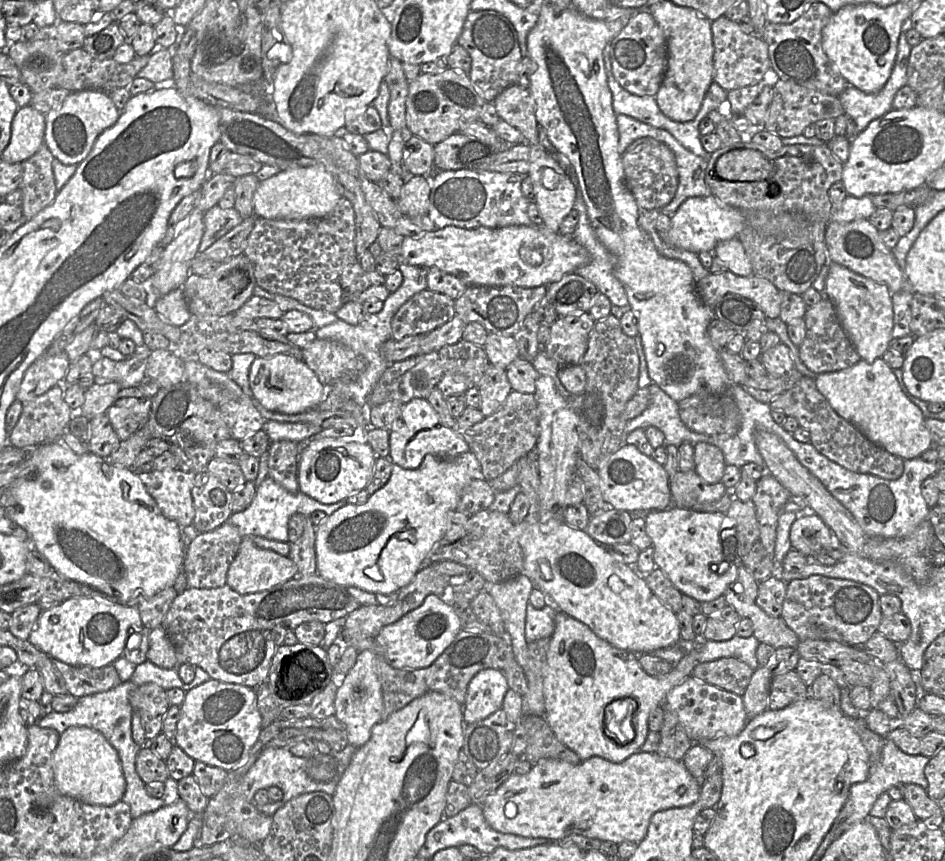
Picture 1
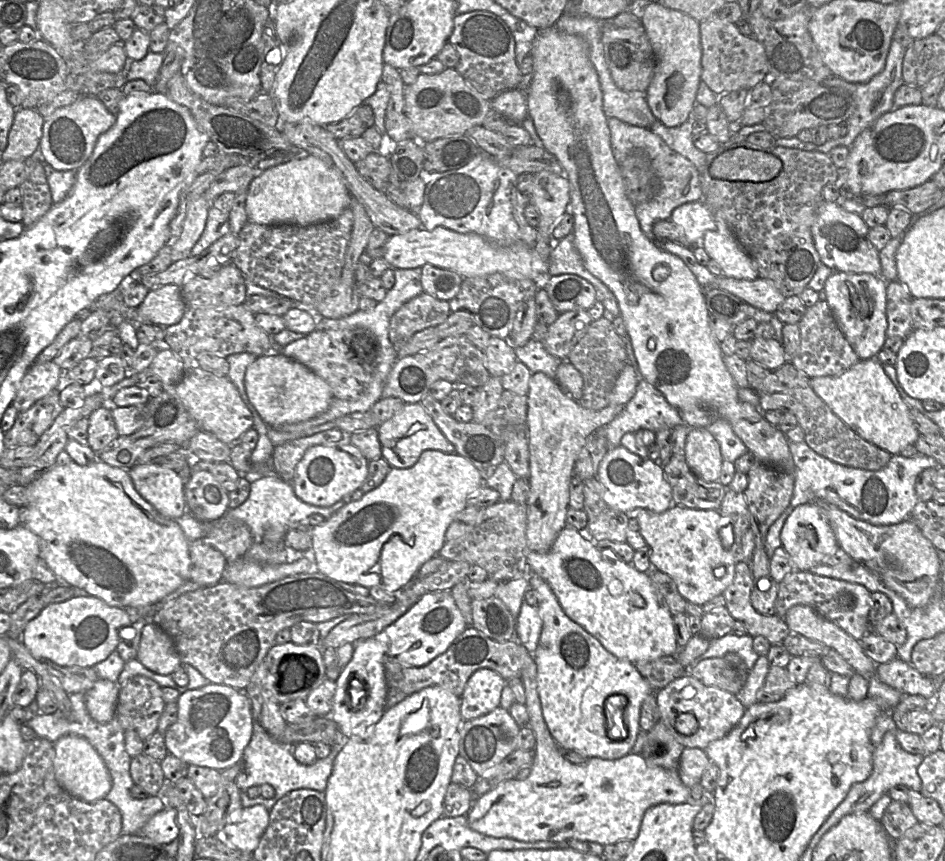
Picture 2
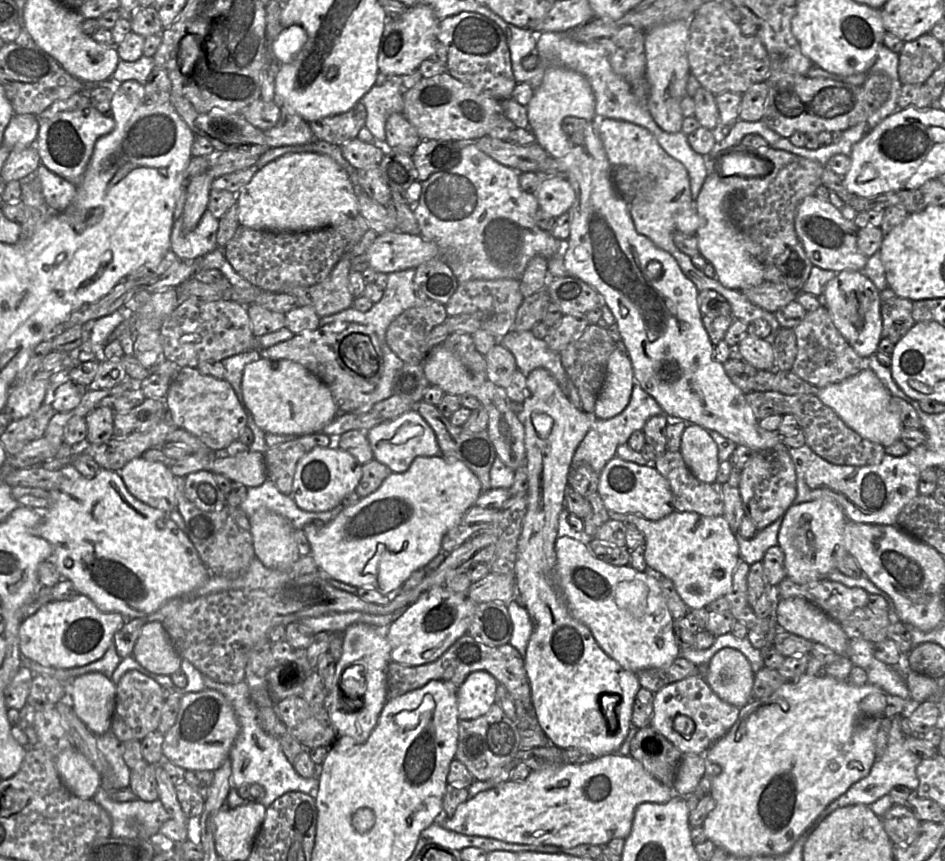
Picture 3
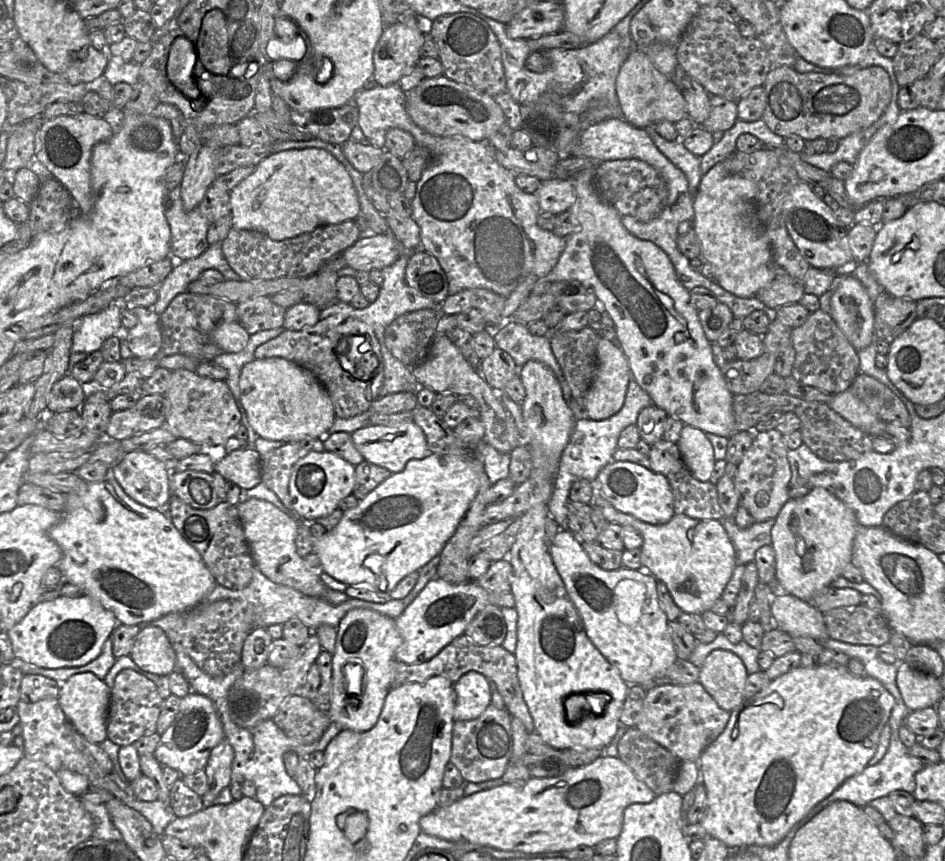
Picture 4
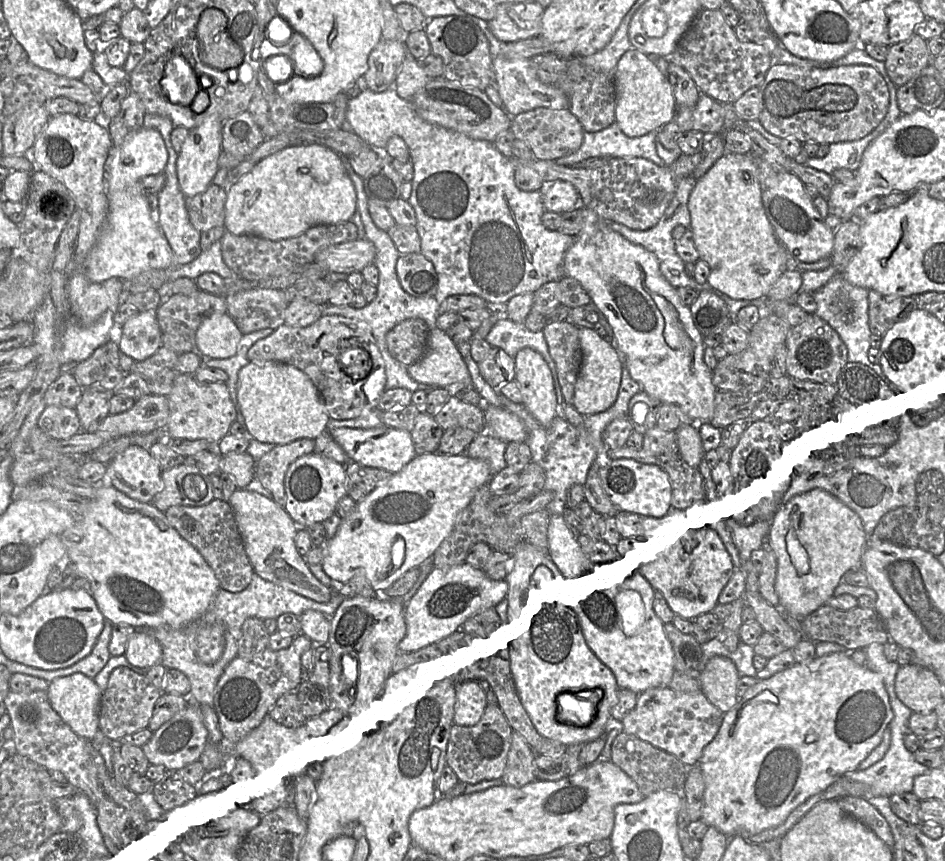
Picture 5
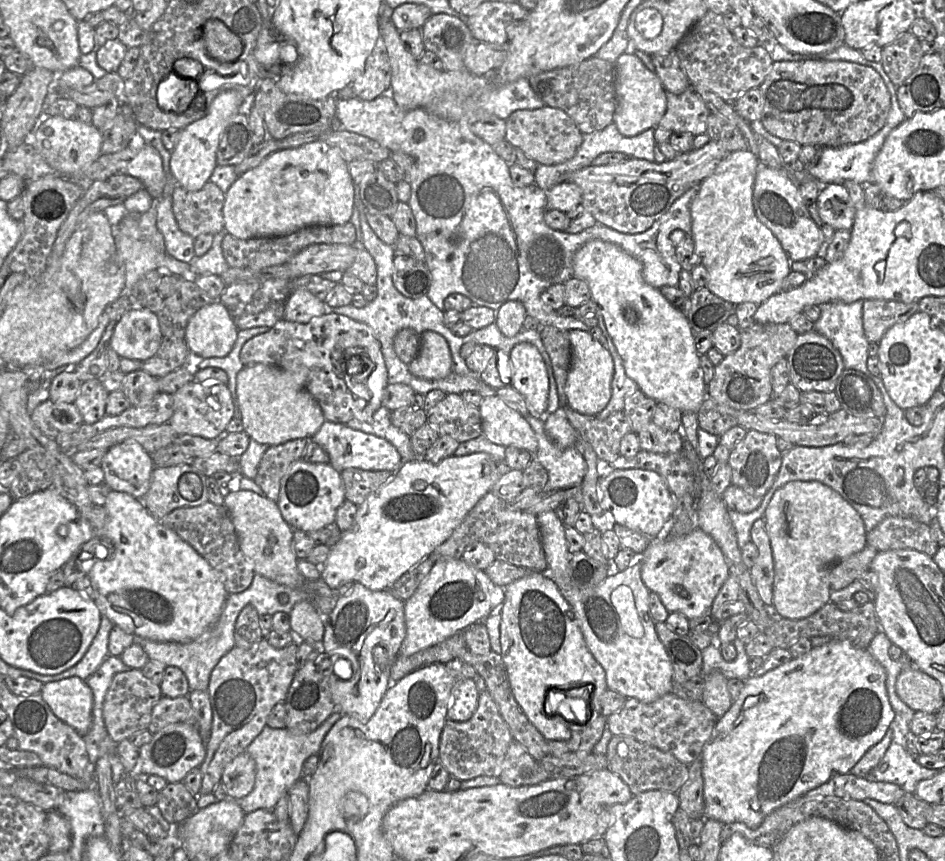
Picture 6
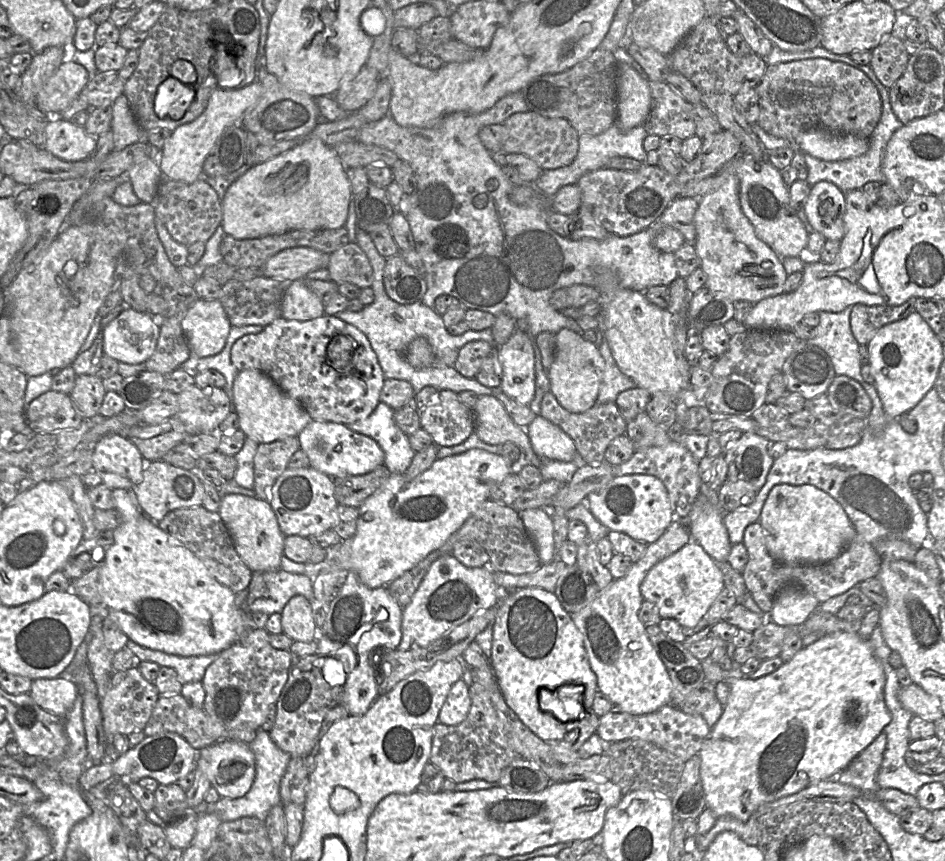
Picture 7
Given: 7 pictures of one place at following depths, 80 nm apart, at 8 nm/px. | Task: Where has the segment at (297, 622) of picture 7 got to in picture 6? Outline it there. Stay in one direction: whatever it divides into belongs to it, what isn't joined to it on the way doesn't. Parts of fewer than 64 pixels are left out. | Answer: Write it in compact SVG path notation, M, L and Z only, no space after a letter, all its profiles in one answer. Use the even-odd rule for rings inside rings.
M311 601L297 602L288 615L291 633L299 641L320 642L323 640L325 624Z

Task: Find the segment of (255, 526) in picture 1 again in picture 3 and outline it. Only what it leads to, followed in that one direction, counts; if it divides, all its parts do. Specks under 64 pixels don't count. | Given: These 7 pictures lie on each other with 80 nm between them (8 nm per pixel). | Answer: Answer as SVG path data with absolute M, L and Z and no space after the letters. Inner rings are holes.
M266 479L260 486L247 487L245 499L239 508L248 518L260 509L272 511L286 518L294 529L302 529L315 519L327 524L344 509L343 505L339 504L326 512L304 511L297 506L291 495L281 493L270 479Z

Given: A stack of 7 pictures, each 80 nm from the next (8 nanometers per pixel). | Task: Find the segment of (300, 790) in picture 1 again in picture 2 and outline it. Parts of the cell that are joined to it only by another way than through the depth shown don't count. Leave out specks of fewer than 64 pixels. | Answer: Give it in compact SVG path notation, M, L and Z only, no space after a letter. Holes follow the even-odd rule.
M254 720L251 739L245 747L240 760L240 771L237 775L236 782L237 787L240 793L246 793L250 787L269 784L275 790L274 797L270 799L274 799L274 803L277 803L278 800L293 790L311 789L324 792L328 778L332 772L334 760L342 746L336 745L332 747L330 754L326 758L316 759L311 765L303 765L293 757L293 747L275 741Z

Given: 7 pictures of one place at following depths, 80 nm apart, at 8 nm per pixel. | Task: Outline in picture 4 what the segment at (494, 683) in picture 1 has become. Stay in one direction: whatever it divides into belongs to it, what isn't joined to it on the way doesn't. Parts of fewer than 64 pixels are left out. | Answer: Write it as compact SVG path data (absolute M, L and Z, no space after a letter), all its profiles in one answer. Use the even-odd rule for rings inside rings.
M475 671L462 675L453 684L455 692L455 721L468 721L479 717L491 704L488 679Z

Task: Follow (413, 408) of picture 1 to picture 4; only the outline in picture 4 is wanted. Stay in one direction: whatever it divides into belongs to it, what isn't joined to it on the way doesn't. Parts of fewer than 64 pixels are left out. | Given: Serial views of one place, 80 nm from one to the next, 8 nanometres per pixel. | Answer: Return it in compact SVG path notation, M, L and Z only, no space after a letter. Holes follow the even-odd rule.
M414 420L393 426L368 425L354 431L351 435L356 449L364 460L386 468L392 474L401 472L409 460L422 459L432 454L423 430Z

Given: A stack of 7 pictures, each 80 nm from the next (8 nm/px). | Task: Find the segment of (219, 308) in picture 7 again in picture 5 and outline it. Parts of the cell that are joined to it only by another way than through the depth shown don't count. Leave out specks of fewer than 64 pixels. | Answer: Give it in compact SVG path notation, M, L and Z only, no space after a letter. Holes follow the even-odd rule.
M216 312L202 321L196 332L196 344L208 357L230 358L237 353L242 336L227 312Z

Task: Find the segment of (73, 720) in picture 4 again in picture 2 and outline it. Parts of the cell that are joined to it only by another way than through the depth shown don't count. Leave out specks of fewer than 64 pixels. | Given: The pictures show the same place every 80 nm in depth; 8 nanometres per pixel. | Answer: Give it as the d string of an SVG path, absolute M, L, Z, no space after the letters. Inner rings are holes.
M99 678L92 688L84 693L85 705L90 716L99 723L110 721L115 716L119 685Z

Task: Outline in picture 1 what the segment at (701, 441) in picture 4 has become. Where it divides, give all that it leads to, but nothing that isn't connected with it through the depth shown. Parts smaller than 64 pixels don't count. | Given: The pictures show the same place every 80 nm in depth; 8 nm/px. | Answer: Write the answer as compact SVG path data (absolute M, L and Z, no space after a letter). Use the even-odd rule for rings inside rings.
M699 442L694 448L695 472L708 483L721 482L725 461L722 451L715 445Z

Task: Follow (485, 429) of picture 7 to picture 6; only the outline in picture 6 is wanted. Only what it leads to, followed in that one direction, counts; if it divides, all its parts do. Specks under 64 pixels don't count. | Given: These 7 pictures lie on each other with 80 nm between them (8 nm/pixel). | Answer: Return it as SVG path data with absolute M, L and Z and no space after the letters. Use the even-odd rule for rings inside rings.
M498 395L484 397L479 411L482 435L504 447L516 446L535 454L538 448L536 435L529 422Z

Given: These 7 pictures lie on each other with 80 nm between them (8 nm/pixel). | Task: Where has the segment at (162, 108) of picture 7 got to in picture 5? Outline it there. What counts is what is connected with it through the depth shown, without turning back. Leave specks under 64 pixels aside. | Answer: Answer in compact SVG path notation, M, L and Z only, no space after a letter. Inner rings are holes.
M183 57L176 59L179 66L169 72L166 67L162 78L162 88L171 103L189 106L200 90L198 79L193 68L188 66L189 62L186 59Z

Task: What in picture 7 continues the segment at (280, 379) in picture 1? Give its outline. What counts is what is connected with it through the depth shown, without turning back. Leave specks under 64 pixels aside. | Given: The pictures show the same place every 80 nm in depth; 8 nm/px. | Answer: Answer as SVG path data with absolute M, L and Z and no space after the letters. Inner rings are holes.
M257 369L240 371L234 380L233 393L240 430L259 444L298 436L313 421L297 400L283 392L268 375Z

